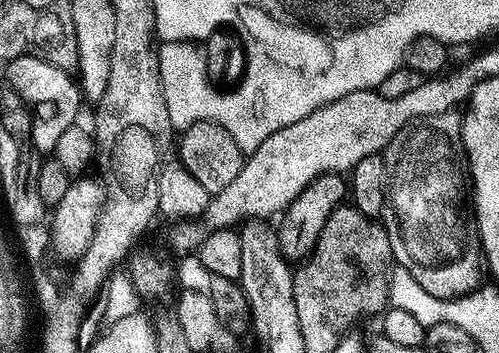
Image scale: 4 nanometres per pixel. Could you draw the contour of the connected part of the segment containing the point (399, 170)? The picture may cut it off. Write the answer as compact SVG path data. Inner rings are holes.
M456 110L429 116L426 122L417 123L407 133L408 141L396 164L394 160L388 185L390 212L392 208L396 215L396 228L400 231L392 236L395 263L410 270L422 290L443 300L475 292L482 284L480 245L469 227L467 230L462 224L460 214L462 178L464 179L461 123L461 113Z

